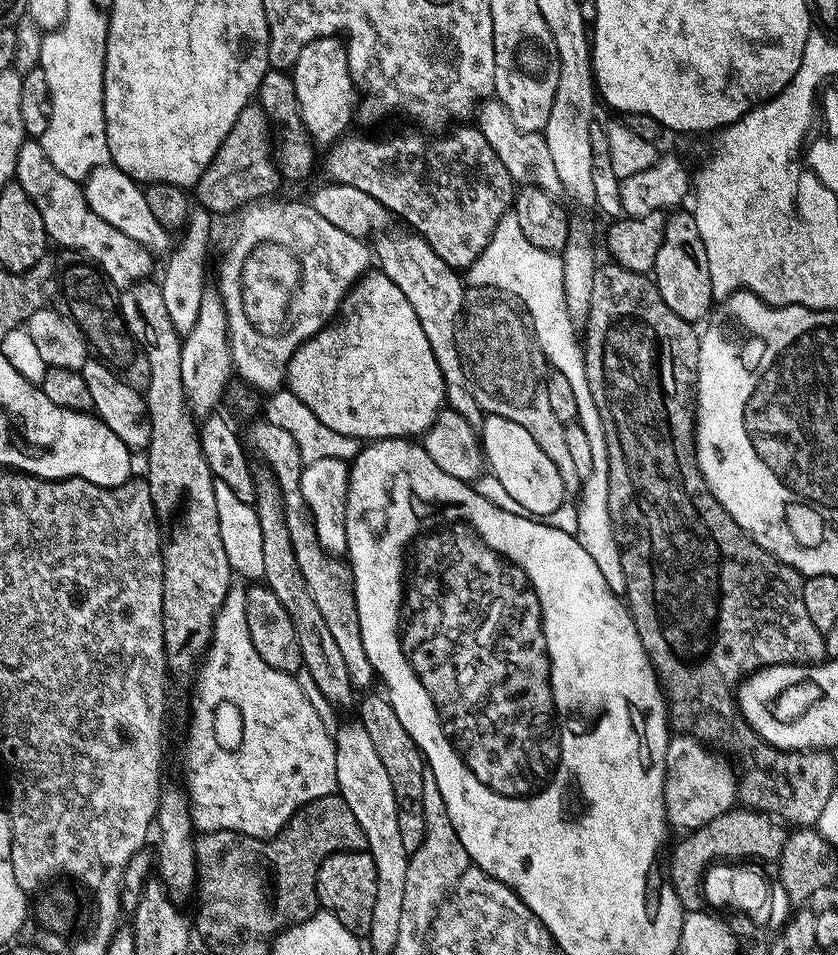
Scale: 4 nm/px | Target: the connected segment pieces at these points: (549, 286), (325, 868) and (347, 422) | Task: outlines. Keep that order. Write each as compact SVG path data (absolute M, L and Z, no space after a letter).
M551 252L550 255L536 256L536 260L544 260L540 264L540 272L528 280L528 272L512 284L511 293L521 296L524 307L533 322L534 333L543 348L548 364L557 372L566 375L570 386L573 387L574 398L578 403L578 424L586 432L586 438L592 453L591 470L583 477L580 490L582 500L578 503L578 528L575 534L583 549L593 558L602 571L606 584L613 593L622 596L627 593L628 583L622 569L620 548L614 538L613 523L610 521L609 508L609 444L606 442L605 424L594 400L593 391L590 390L589 379L586 378L584 350L580 344L572 344L577 336L568 336L568 332L578 332L576 322L571 317L568 309L565 292L560 292L560 268L563 260L559 253Z
M335 852L330 854L316 871L314 891L321 909L338 918L350 934L364 938L372 931L374 898L378 898L378 870L371 852Z
M372 270L365 274L344 299L336 319L317 336L311 336L305 344L301 344L300 349L292 356L292 361L288 364L286 388L309 408L314 417L318 418L323 425L328 426L331 430L336 430L338 434L357 437L364 442L375 442L381 438L419 437L432 427L446 404L442 370L434 358L434 350L430 346L430 342L426 342L426 330L422 330L422 322L418 322L418 314L414 314L414 306L410 306L406 294L402 294L402 290L398 290L398 286L394 286L394 282L390 282L390 278L386 278L379 270Z

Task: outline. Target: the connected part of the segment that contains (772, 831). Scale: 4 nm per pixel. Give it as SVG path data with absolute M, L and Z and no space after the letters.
M733 810L706 822L685 836L688 837L680 841L672 852L668 876L672 879L671 891L676 892L680 899L681 909L696 910L702 904L701 880L709 865L723 860L736 862L742 858L739 856L761 856L764 860L775 861L783 849L786 832L775 819L761 813Z

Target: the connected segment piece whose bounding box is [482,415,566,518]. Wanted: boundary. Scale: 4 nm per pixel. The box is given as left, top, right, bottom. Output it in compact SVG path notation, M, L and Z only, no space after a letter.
M485 415L482 425L482 447L490 472L533 517L543 518L566 503L566 489L558 467L543 453L525 427L510 421L509 418Z

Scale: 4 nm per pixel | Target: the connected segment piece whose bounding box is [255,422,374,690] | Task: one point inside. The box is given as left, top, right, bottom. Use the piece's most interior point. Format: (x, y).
(329, 579)

